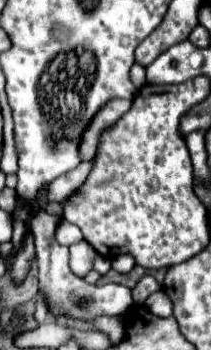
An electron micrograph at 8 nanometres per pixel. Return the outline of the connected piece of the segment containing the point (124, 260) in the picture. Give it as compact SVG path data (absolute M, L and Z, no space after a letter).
M119 255L119 257L111 259L111 267L119 273L129 273L135 267L135 259L131 255Z

